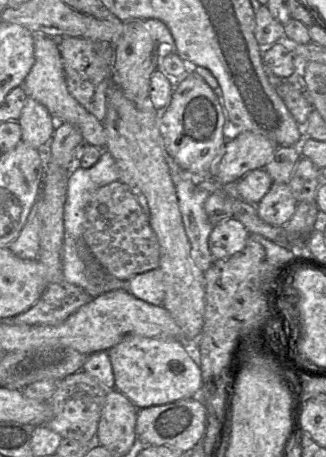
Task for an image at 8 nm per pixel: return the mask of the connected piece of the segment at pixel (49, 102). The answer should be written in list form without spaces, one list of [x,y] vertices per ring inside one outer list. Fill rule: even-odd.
[[[34,33],[34,57],[35,62],[23,83],[28,97],[44,105],[58,123],[67,122],[76,126],[90,145],[105,150],[103,123],[80,105],[68,91],[58,40],[43,33]]]

